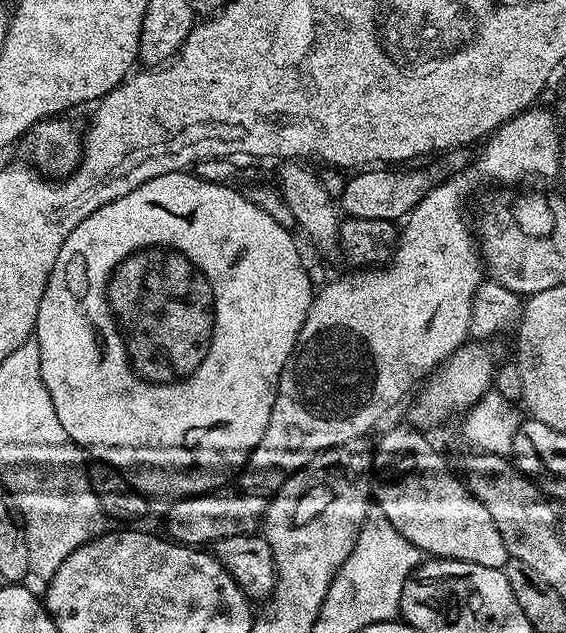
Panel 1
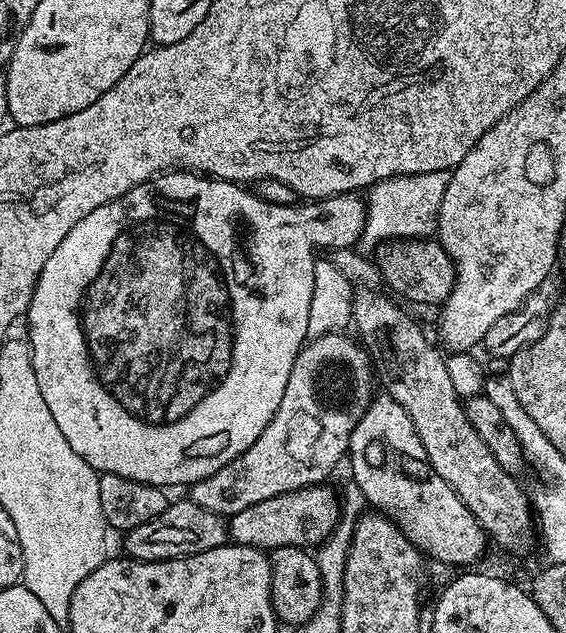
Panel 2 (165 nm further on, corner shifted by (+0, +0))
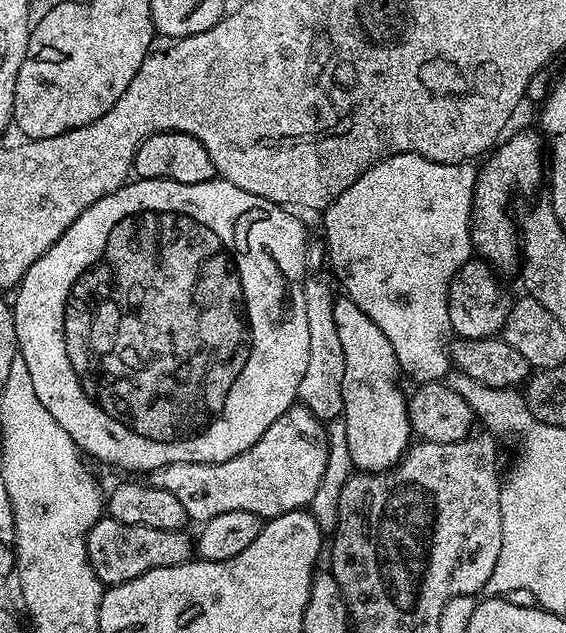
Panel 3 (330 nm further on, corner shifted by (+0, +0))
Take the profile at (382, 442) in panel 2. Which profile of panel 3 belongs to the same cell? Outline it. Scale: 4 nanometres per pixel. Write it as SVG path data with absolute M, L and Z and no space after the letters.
M347 294L335 297L333 320L345 355L342 419L346 426L346 446L350 446L353 469L385 472L403 458L414 436L408 421L406 392L400 389L400 363L396 360L394 346L390 346L390 338L378 330L373 320Z

